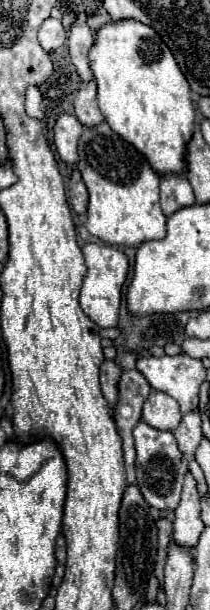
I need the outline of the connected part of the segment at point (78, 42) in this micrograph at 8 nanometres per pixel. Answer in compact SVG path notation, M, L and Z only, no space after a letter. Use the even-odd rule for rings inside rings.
M77 17L77 19L71 23L67 45L69 45L69 57L71 57L73 65L77 67L79 77L81 77L83 81L91 81L91 79L93 79L93 73L91 73L91 69L89 69L87 51L89 51L89 47L93 45L93 33L91 33L89 25L83 21L83 17Z

